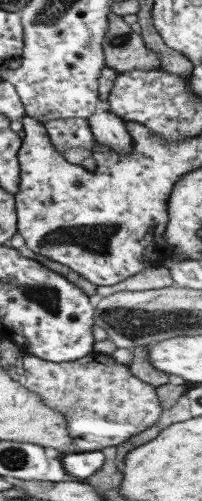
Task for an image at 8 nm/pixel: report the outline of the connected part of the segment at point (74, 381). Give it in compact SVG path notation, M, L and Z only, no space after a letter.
M92 350L83 358L54 363L25 354L22 368L23 388L27 388L29 392L35 392L47 408L57 410L65 418L68 436L71 438L70 444L75 447L76 453L94 452L107 446L117 446L145 428L155 425L161 411L164 410L157 400L155 387L141 382L131 374L128 365L117 363L110 355L102 355Z

